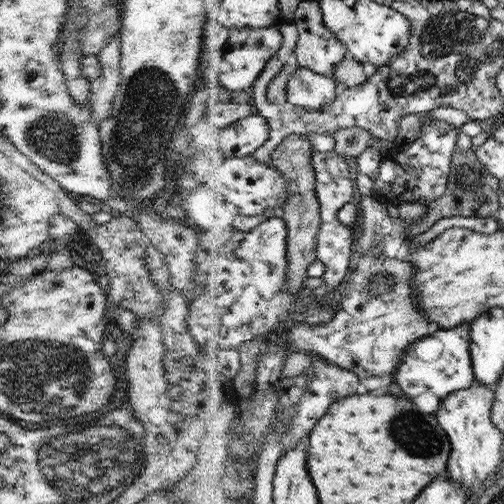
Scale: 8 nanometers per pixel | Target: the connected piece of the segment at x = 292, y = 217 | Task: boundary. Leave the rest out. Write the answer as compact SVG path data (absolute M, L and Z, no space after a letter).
M297 132L292 137L280 144L273 152L275 166L284 171L292 181L292 198L284 208L283 215L289 228L289 262L288 292L301 294L305 288L306 279L309 277L310 267L320 259L318 250L319 234L322 228L321 204L316 188L316 165L314 165L314 152L317 152L314 143Z

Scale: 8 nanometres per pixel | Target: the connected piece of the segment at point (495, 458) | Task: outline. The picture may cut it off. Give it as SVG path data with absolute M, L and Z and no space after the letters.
M477 382L471 388L454 392L452 396L441 401L441 407L437 413L453 444L449 464L450 475L454 477L456 483L470 490L474 490L486 478L490 478L490 474L494 474L502 464L502 452L500 452L502 434L494 426L490 414L492 394L494 392L490 390L490 387Z

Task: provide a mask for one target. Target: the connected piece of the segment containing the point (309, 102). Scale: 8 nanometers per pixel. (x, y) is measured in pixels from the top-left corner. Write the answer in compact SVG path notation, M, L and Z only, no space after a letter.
M302 67L290 79L288 94L290 103L304 107L308 112L318 111L338 99L338 82L335 77Z

